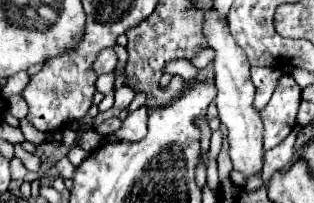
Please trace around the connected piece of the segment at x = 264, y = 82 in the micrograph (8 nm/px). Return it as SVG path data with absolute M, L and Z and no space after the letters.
M251 67L251 80L256 86L256 94L253 101L253 106L258 111L261 111L269 102L278 78L282 76L279 68L271 67Z

